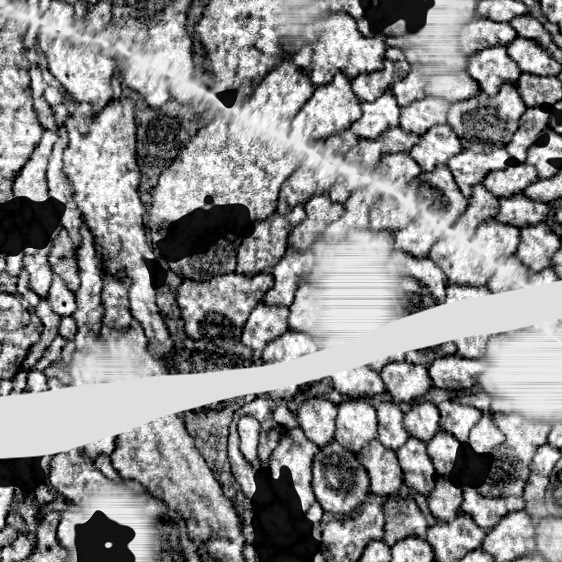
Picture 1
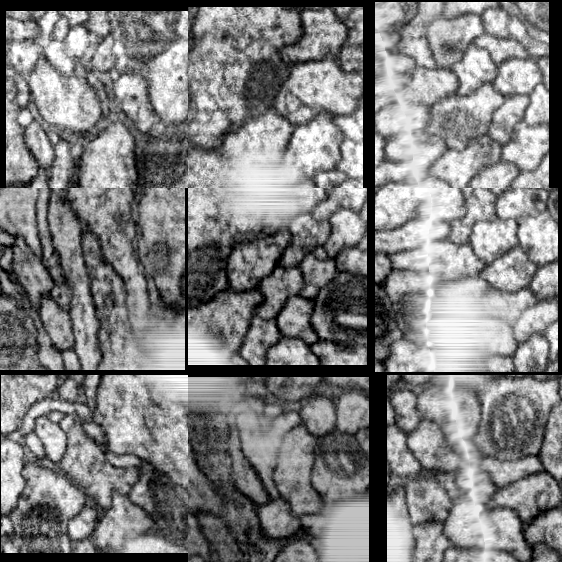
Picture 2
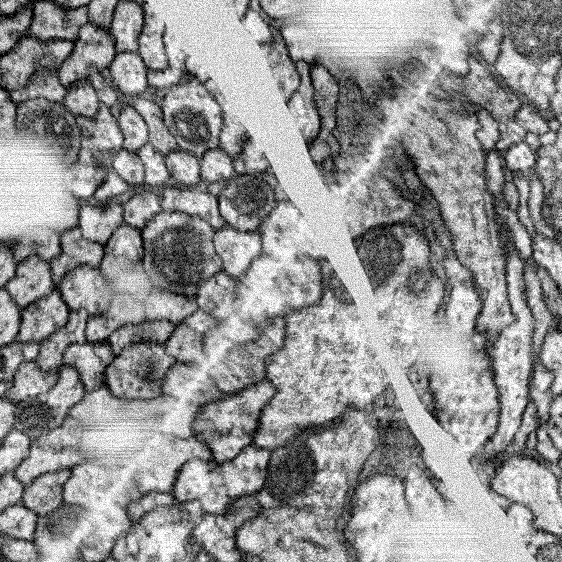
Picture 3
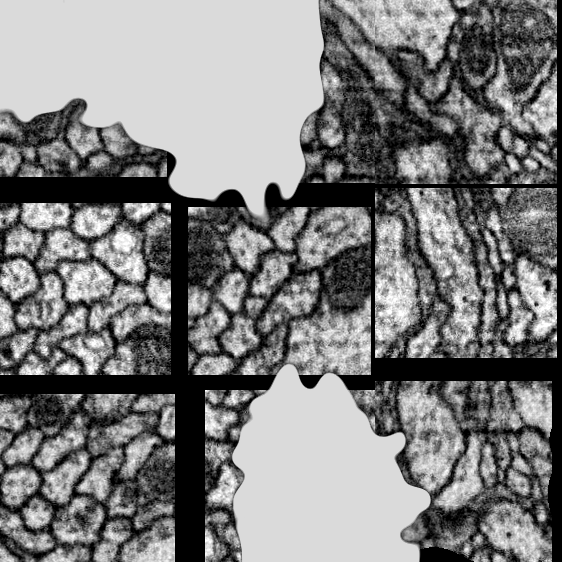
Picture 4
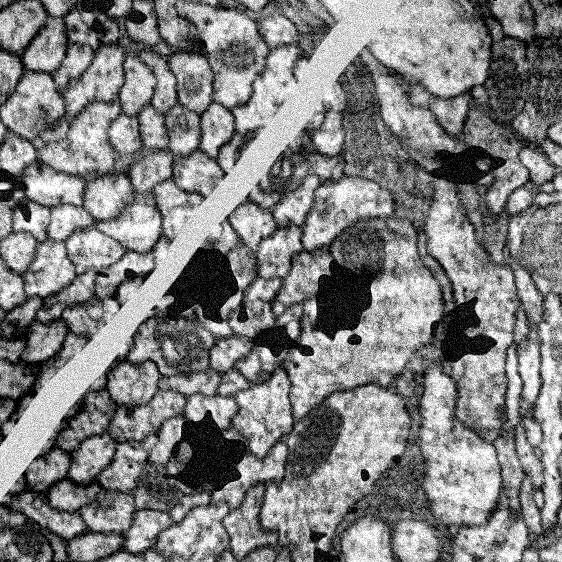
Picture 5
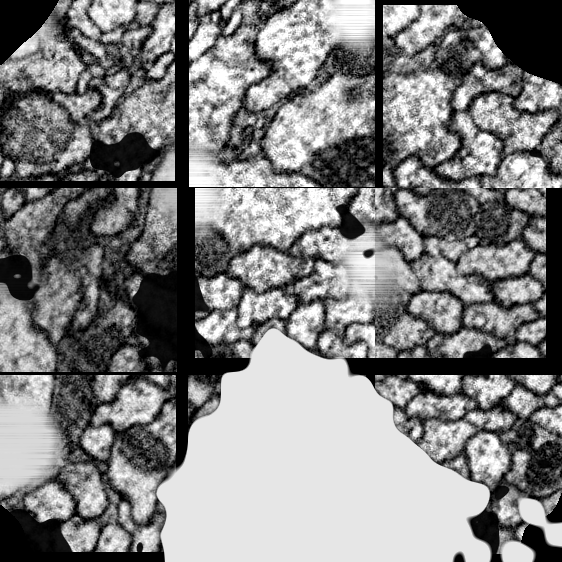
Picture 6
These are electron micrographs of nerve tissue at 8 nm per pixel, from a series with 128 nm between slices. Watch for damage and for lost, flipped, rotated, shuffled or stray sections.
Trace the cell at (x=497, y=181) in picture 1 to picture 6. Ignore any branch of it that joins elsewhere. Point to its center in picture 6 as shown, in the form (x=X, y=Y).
(x=488, y=388)

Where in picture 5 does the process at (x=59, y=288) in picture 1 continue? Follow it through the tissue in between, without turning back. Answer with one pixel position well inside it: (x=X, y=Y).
(x=557, y=331)

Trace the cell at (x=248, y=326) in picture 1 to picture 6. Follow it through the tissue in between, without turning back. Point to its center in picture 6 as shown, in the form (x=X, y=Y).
(x=219, y=326)

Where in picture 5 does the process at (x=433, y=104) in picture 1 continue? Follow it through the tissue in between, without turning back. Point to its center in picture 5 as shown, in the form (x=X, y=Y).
(x=128, y=425)

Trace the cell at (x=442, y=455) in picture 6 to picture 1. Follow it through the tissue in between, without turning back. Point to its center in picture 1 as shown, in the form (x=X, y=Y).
(x=494, y=243)

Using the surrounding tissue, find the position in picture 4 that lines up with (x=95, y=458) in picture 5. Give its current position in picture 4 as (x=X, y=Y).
(x=69, y=466)

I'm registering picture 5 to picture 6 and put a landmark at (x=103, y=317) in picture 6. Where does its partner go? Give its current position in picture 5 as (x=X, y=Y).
(x=386, y=145)

